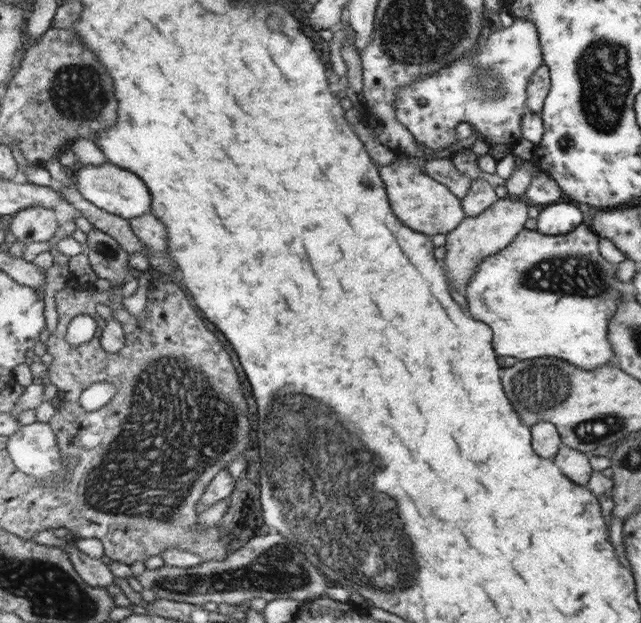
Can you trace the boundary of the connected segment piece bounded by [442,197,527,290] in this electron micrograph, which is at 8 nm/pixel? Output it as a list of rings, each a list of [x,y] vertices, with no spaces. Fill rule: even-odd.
[[[502,197],[497,199],[497,202],[493,202],[493,205],[485,208],[481,214],[467,216],[456,229],[445,234],[443,270],[447,270],[447,278],[451,278],[453,288],[462,290],[482,258],[489,257],[490,254],[505,248],[521,232],[523,222],[527,220],[525,208],[527,206],[523,204],[523,201],[515,202],[515,200]]]

